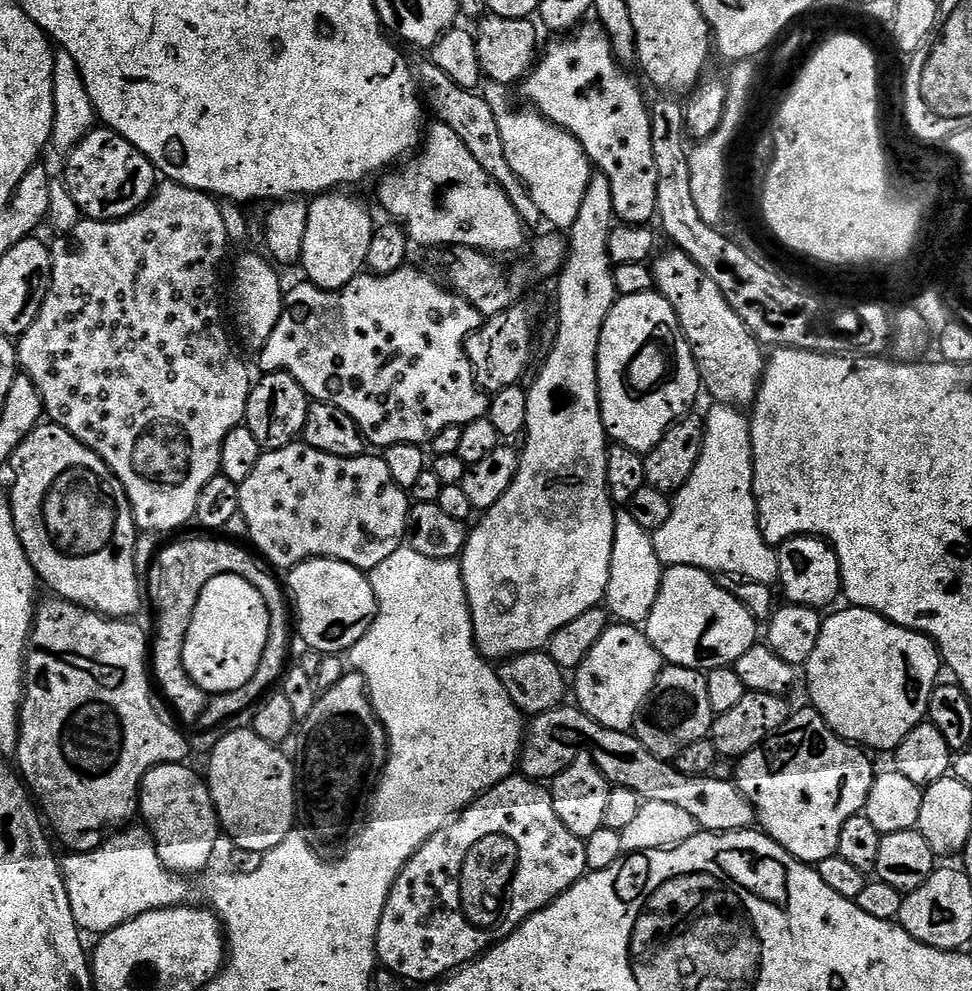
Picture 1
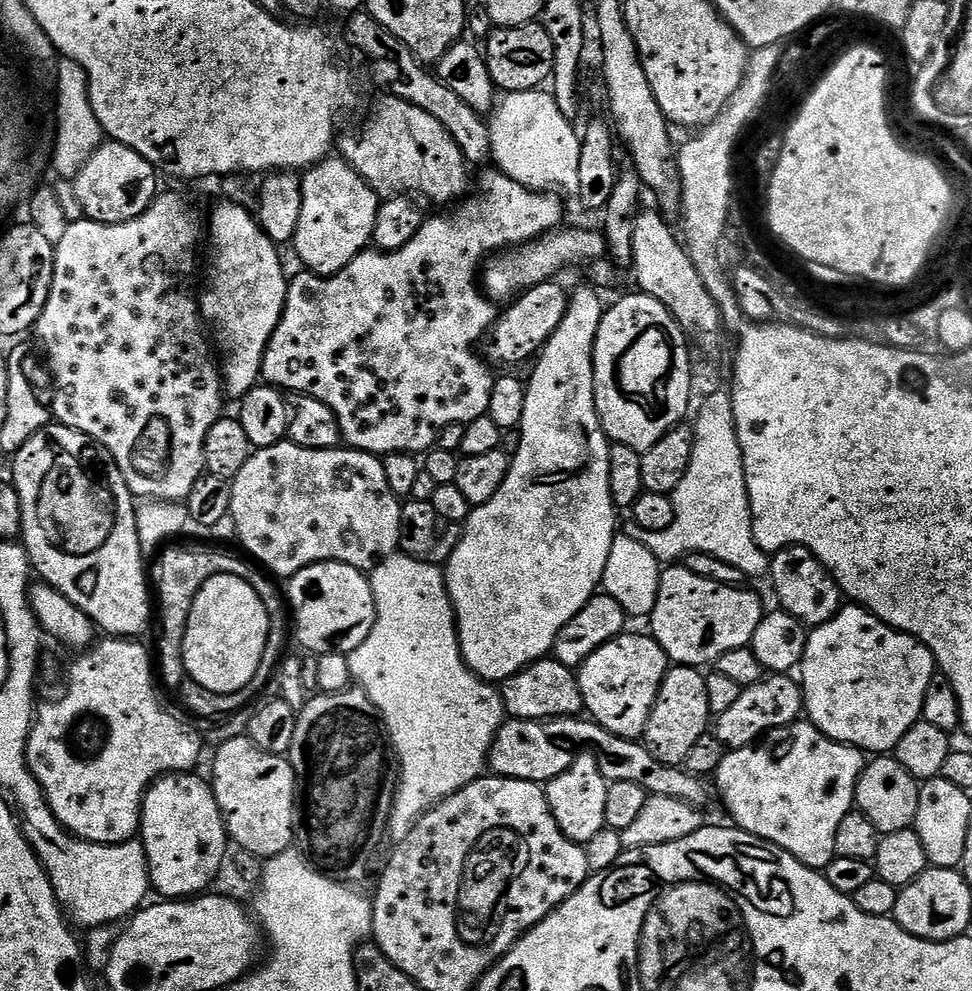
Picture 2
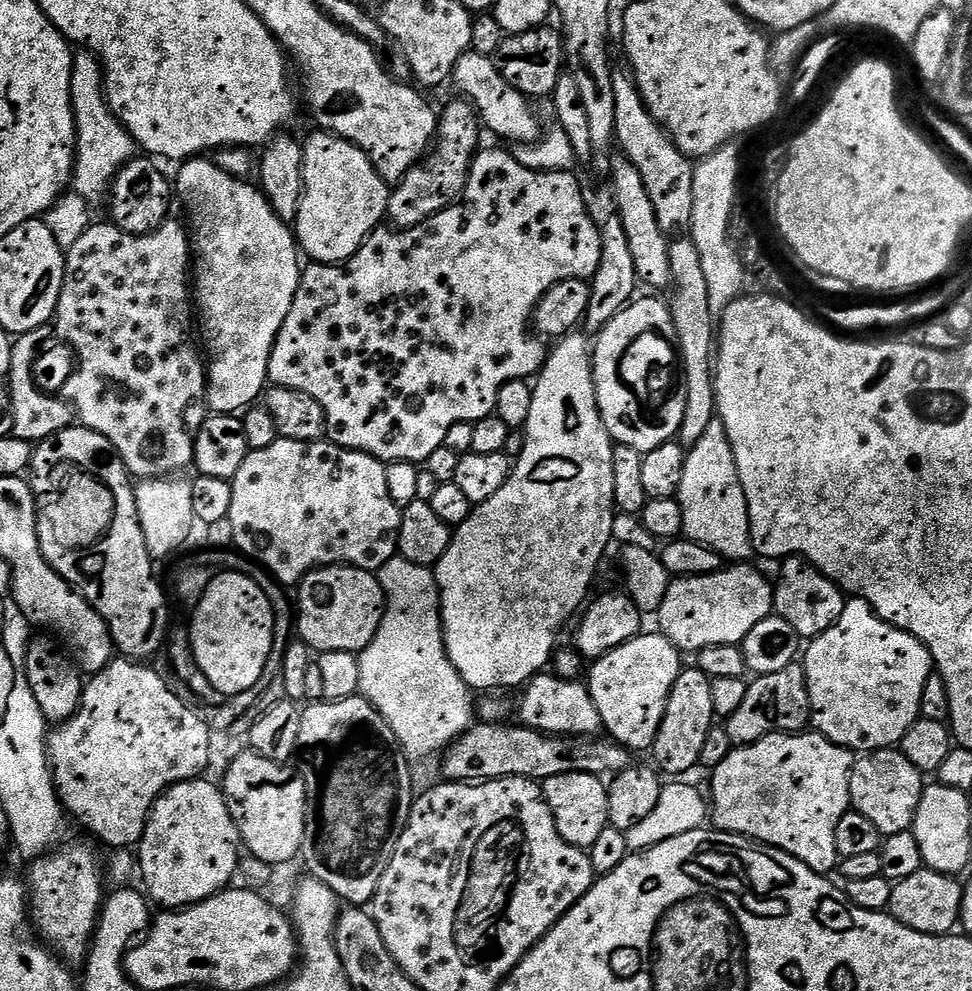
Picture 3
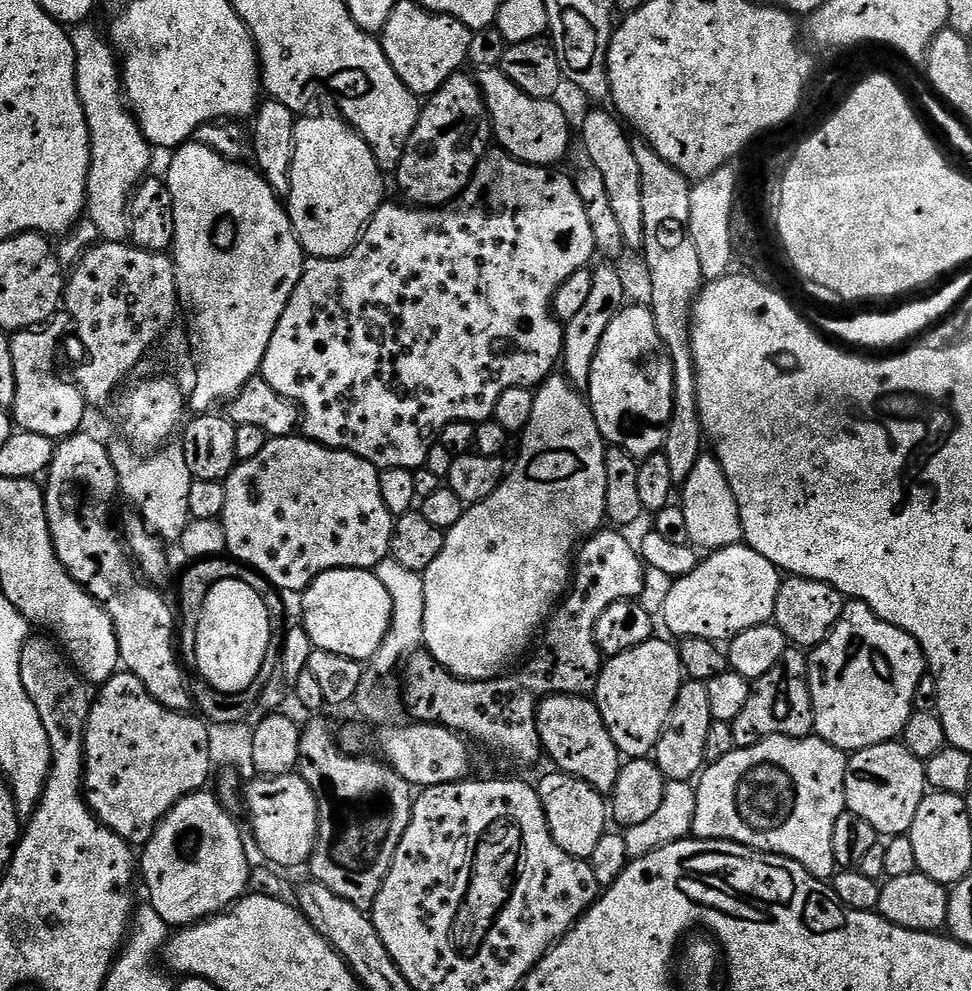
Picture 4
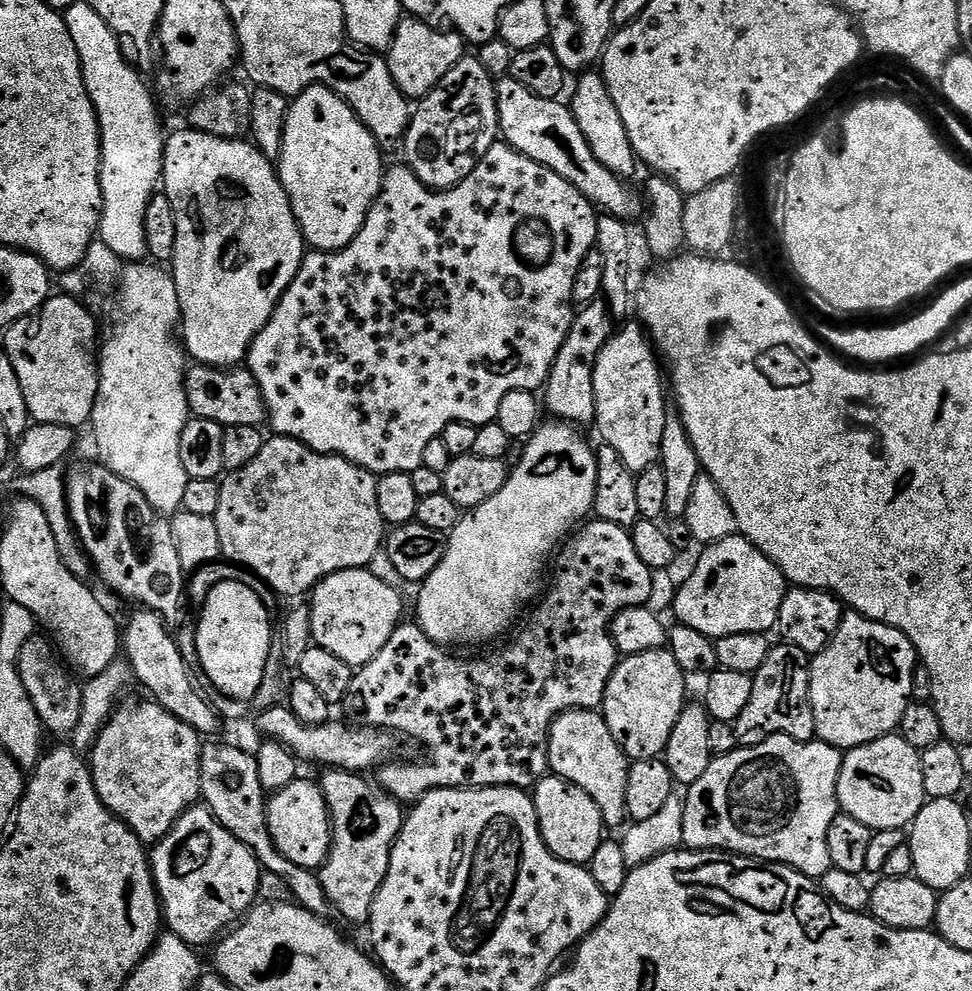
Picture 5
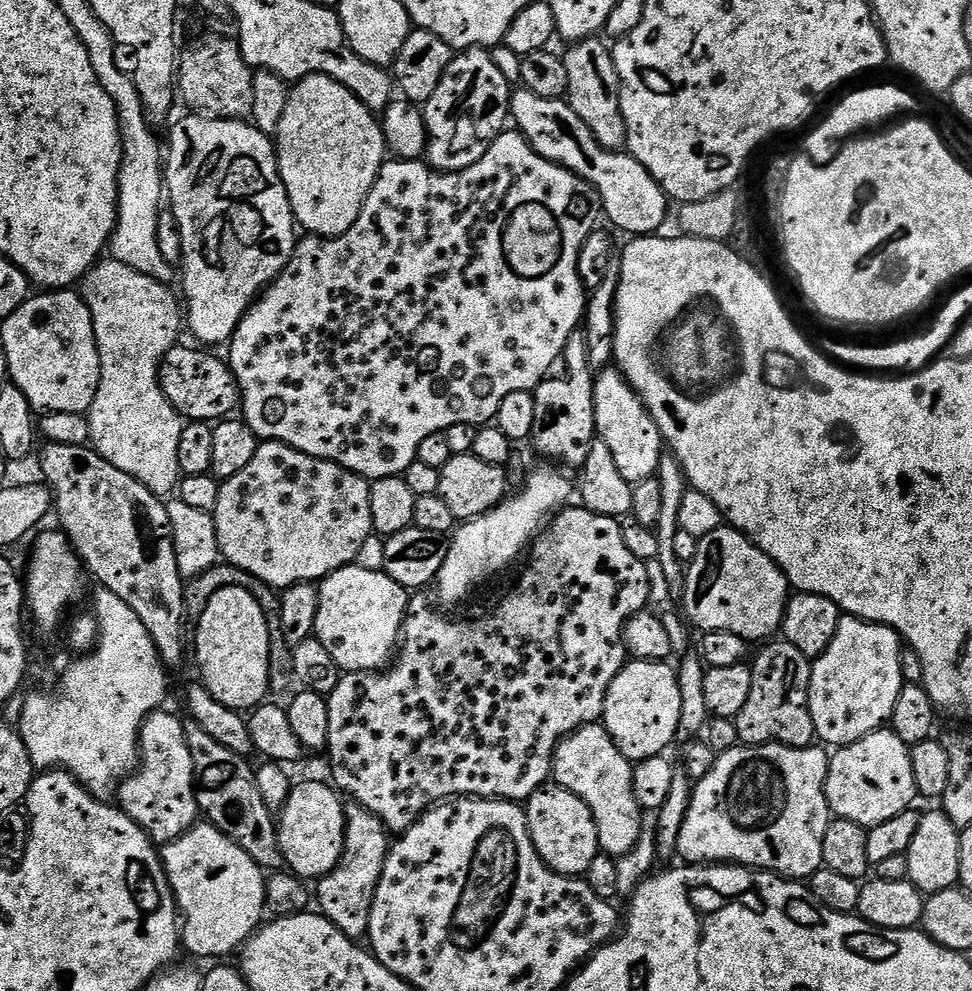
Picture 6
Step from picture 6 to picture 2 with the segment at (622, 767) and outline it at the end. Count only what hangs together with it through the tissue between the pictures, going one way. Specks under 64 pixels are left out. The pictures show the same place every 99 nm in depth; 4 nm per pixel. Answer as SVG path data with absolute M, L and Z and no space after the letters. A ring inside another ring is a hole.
M555 658L537 660L510 679L503 681L499 689L504 699L504 711L518 720L550 720L562 716L580 716L585 711L584 699L580 693L577 673Z

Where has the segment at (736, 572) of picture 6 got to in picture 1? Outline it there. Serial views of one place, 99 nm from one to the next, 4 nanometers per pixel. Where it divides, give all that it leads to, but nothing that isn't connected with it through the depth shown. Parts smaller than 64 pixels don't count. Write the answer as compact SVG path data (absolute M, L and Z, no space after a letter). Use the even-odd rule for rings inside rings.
M674 564L661 575L658 598L654 610L650 610L646 635L669 665L695 668L706 674L715 668L735 665L736 660L758 642L756 628L758 622L750 610L746 610L734 594L722 590L713 573Z

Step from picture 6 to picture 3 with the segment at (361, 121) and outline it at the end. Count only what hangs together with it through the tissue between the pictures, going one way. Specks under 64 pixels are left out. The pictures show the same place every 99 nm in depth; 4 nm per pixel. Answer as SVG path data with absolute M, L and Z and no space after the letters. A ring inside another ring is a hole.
M316 130L309 140L303 141L303 145L304 195L300 197L294 235L309 261L343 264L387 217L389 181L376 173L370 158L361 148L341 136Z

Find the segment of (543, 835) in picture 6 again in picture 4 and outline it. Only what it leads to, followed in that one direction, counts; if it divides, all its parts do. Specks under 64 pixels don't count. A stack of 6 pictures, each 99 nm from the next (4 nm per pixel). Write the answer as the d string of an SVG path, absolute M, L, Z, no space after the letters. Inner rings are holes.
M552 770L552 773L538 784L539 796L548 817L549 829L554 842L567 856L591 858L605 839L604 827L610 824L610 808L605 797L577 776Z

